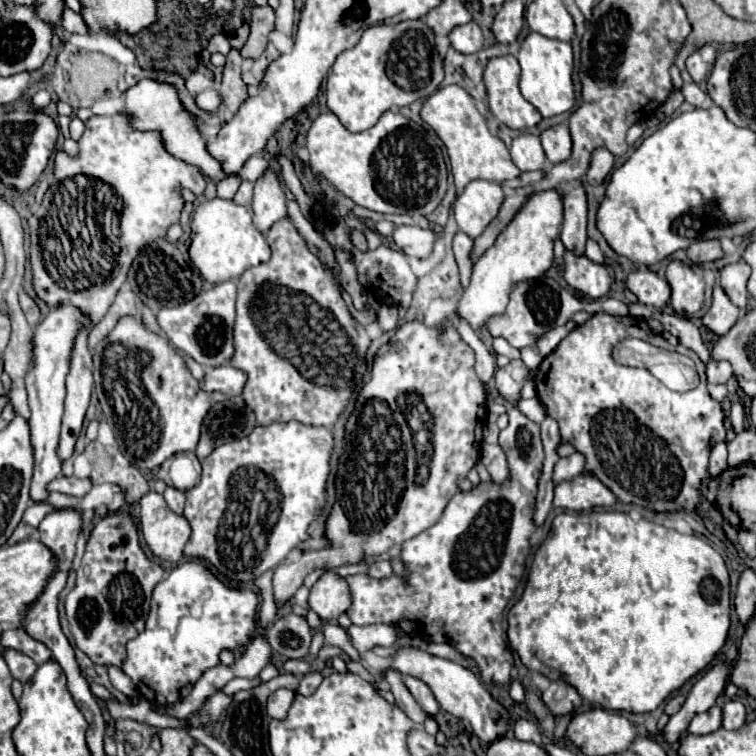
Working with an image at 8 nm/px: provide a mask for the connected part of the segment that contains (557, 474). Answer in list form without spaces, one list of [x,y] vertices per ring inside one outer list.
[[[574,452],[574,454],[570,454],[570,456],[566,456],[566,458],[560,458],[560,460],[556,462],[552,480],[554,480],[556,484],[560,484],[560,482],[564,482],[564,480],[570,480],[570,478],[574,478],[574,476],[580,476],[582,472],[584,472],[584,458],[582,458],[582,454]]]

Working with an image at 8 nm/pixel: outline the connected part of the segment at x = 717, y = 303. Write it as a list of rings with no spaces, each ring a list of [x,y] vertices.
[[[716,284],[714,286],[714,298],[712,298],[712,306],[710,310],[704,314],[702,318],[702,324],[714,332],[716,336],[724,336],[732,326],[734,322],[738,320],[738,308],[726,298],[726,292]]]

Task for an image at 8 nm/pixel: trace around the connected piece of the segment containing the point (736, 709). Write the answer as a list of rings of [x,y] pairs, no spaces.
[[[728,700],[724,704],[724,722],[722,726],[726,730],[738,730],[746,722],[746,708],[740,700]]]

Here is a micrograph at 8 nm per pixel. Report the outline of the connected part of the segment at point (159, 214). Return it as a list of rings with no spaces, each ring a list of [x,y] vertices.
[[[124,114],[92,116],[78,144],[80,158],[72,160],[62,150],[56,152],[52,198],[44,198],[44,204],[28,218],[32,288],[36,296],[50,308],[72,304],[90,320],[76,334],[70,354],[58,446],[62,460],[72,456],[94,386],[92,356],[86,346],[88,332],[114,302],[138,250],[146,242],[166,236],[168,226],[180,220],[184,200],[178,188],[184,186],[200,196],[206,186],[196,166],[186,164],[164,148],[158,130],[142,132]]]

